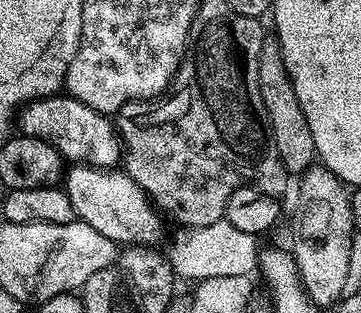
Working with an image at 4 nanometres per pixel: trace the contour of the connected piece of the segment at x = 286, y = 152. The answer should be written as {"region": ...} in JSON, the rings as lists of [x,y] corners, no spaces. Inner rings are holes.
{"region":[[[272,36],[265,37],[258,56],[258,92],[262,92],[268,127],[272,130],[274,144],[278,144],[278,156],[282,156],[282,164],[289,175],[303,174],[317,161],[314,135],[310,132],[310,124],[306,124],[306,112],[302,112],[302,104],[298,104],[290,72],[286,72],[286,60],[282,60],[280,44]]]}

